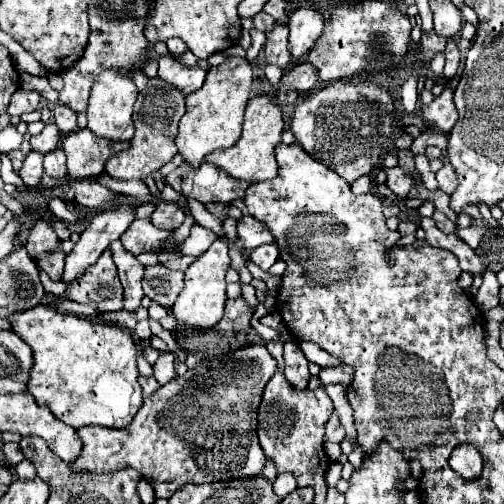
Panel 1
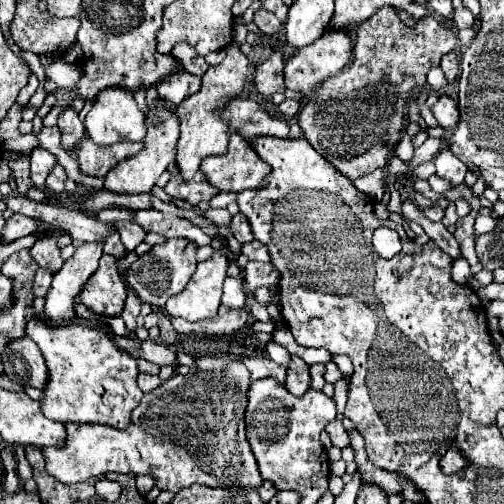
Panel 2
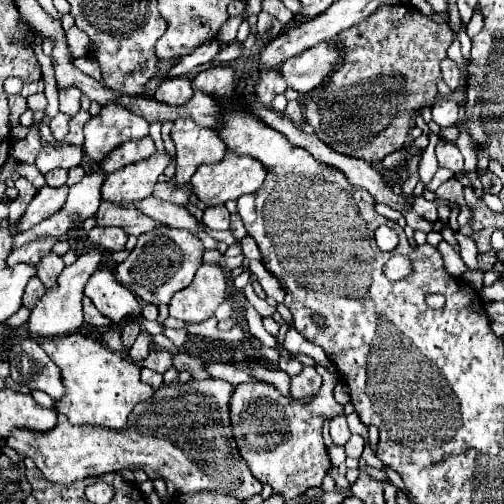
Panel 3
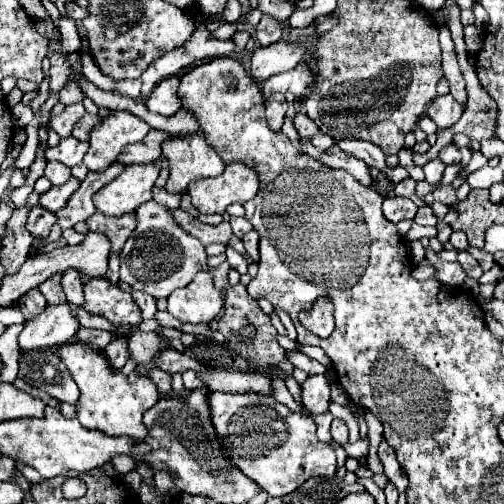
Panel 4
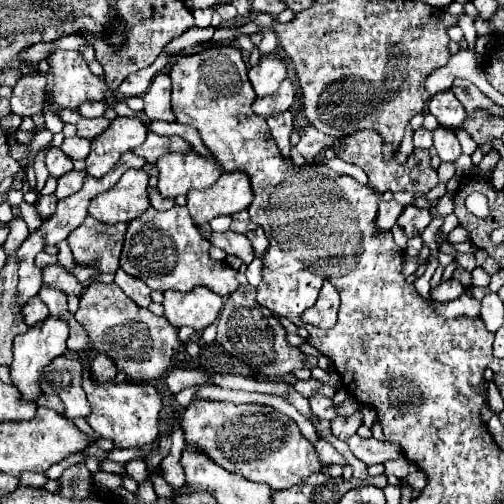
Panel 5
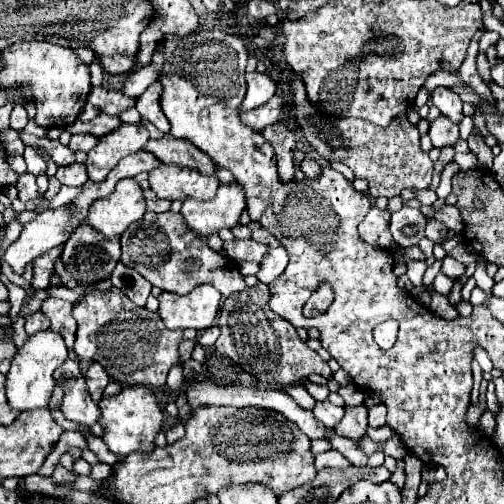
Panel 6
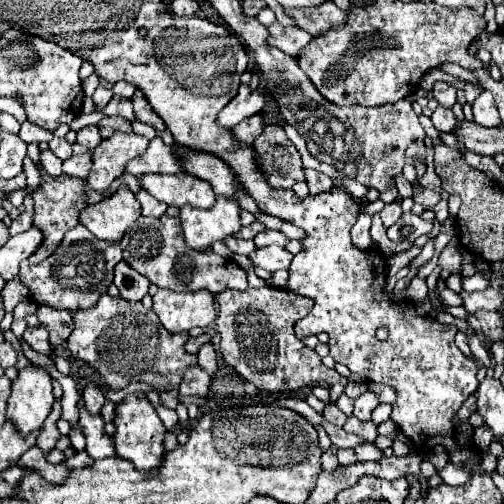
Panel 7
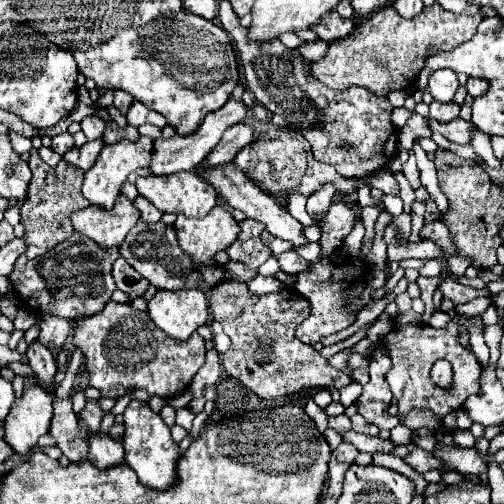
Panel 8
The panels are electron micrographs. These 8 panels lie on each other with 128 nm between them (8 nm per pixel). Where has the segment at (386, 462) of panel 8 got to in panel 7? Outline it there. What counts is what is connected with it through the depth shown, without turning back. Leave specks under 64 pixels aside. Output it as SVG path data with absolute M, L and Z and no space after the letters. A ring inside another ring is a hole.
M368 442L358 444L358 446L354 448L354 454L356 454L356 460L360 460L360 462L366 462L366 460L380 460L380 458L382 458L382 452L380 452L374 444L368 444Z

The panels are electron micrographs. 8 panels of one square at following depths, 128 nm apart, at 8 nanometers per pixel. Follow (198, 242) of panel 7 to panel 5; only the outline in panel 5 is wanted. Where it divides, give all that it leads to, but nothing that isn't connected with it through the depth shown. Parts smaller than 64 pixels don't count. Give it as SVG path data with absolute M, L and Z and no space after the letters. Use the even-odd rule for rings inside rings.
M222 172L218 182L208 190L192 190L188 192L188 210L196 224L210 222L216 216L236 214L250 206L254 194L250 186L250 178L240 172Z

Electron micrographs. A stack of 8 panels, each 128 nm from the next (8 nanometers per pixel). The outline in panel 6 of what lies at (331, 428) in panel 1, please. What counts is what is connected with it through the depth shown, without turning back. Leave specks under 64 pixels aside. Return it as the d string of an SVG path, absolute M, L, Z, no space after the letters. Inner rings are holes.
M360 404L360 406L346 406L346 414L334 426L334 432L338 436L358 440L364 436L366 428L368 428L368 408L366 404Z

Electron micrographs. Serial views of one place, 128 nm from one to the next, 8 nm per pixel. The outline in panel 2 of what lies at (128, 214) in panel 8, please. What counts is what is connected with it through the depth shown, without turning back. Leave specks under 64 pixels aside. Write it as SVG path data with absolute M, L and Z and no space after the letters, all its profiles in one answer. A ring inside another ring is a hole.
M156 98L156 104L148 104L146 112L146 136L144 136L144 148L136 154L130 156L128 160L120 160L112 172L104 178L104 186L110 192L118 194L142 194L150 192L160 174L168 168L170 162L176 160L176 142L178 142L178 116L170 108L166 108L164 100Z

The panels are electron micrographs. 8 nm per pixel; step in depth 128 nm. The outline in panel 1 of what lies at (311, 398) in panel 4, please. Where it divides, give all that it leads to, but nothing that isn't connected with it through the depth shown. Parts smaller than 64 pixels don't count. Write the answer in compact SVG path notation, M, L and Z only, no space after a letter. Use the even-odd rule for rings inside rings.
M288 340L284 344L284 376L298 390L304 390L310 380L308 360L294 340Z

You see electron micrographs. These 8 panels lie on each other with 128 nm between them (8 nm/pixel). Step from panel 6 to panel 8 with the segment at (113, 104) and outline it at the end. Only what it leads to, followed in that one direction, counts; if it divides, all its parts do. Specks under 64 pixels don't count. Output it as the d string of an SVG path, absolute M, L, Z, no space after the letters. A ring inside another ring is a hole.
M120 90L114 92L114 106L116 106L122 114L128 112L130 104L132 104L132 96L128 96L128 92L120 92Z

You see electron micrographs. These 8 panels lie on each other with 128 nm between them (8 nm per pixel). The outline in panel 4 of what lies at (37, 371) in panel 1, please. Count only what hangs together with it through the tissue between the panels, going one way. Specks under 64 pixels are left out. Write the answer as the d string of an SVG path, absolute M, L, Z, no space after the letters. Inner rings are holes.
M80 342L64 344L64 348L60 348L56 354L66 364L72 380L80 388L76 418L84 428L100 430L108 436L132 436L136 440L144 440L148 430L142 424L142 414L146 412L146 408L152 408L160 398L156 384L148 376L138 372L124 376L120 370L114 370L104 360L104 354L100 350L92 350Z

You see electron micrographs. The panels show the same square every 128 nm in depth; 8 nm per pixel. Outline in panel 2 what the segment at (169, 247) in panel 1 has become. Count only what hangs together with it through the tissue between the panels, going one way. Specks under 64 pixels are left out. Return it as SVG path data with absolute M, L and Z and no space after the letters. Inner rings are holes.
M118 222L116 226L118 226L120 238L122 238L122 244L128 252L132 252L146 238L144 228L140 228L140 224L136 224L136 222Z

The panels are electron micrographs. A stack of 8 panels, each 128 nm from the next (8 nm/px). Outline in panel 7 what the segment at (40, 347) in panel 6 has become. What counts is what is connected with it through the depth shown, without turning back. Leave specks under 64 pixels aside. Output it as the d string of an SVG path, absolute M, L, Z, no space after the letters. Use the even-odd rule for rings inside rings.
M36 364L18 370L18 378L12 380L6 416L20 430L20 434L38 430L50 414L52 404L54 394L50 372Z

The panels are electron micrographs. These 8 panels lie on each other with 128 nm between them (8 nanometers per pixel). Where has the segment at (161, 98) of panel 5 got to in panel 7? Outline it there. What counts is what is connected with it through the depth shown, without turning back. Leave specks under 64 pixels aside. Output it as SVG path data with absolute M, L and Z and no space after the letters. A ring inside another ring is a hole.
M136 90L136 94L134 94L132 102L134 102L136 118L138 118L140 122L150 124L150 126L152 126L152 128L156 128L156 130L166 130L166 124L162 122L162 118L160 118L160 116L156 116L156 112L152 112L152 106L148 104L148 100L144 100L144 94L142 94L142 92L138 92L138 90Z

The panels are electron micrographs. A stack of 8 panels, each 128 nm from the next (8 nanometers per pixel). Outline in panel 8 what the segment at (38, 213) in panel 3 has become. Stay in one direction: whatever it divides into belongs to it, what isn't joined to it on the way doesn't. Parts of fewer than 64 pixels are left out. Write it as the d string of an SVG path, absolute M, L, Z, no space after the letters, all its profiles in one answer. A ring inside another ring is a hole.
M94 140L94 142L86 142L84 146L80 148L72 148L70 152L64 154L64 160L76 168L82 168L84 172L88 168L92 168L98 152L104 148L104 142L102 140Z

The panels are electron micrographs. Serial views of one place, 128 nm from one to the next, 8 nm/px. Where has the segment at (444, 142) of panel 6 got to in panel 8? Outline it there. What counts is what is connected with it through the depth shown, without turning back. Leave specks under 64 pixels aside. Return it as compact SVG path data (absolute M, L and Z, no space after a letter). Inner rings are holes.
M432 102L430 104L430 118L438 120L438 122L450 122L454 118L458 118L460 114L460 106L450 102L450 104L442 104L442 102Z

